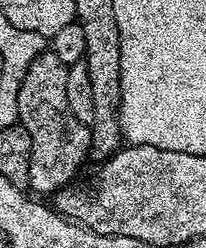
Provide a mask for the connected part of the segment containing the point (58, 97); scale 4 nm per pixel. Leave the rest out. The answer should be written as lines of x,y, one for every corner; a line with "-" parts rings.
45,48
26,68
22,84
18,88
19,125
26,128
30,136
30,176
27,189
33,195
53,195
63,186
73,181
72,176
79,170
84,161
89,161
92,147
92,131
89,123
78,120
70,112
66,101
66,76
68,66
54,56
50,48

